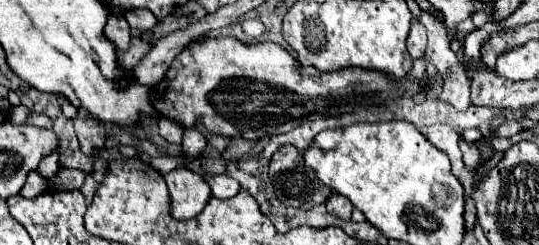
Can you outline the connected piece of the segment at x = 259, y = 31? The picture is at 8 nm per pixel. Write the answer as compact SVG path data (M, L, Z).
M247 19L247 21L243 21L243 31L247 33L247 35L251 35L251 37L259 37L259 35L263 35L263 23L261 21L257 21L257 19Z

